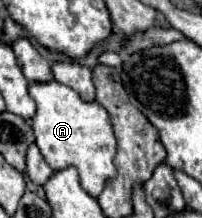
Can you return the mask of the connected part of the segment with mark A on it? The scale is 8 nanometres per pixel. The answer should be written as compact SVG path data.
M57 80L29 84L29 94L37 104L35 116L31 118L31 128L43 158L53 170L77 166L81 186L93 198L97 198L105 186L105 180L113 178L117 172L113 164L115 136L107 110L97 100L83 100L73 88Z

